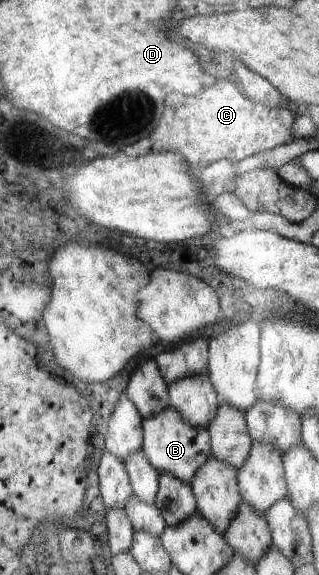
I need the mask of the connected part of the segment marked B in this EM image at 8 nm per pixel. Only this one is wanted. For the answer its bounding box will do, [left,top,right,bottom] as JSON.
[143,405,214,483]

